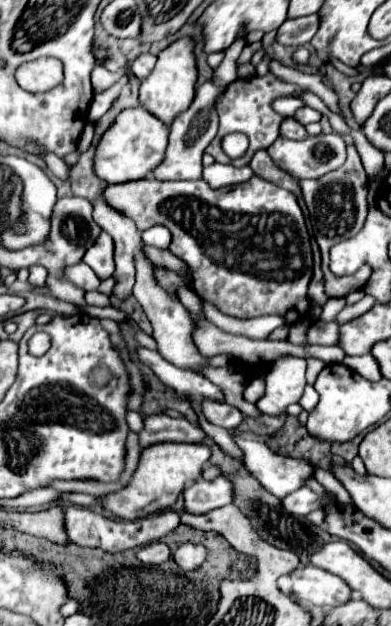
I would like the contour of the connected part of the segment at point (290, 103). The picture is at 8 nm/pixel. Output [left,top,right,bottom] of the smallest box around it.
[272,98,304,114]

